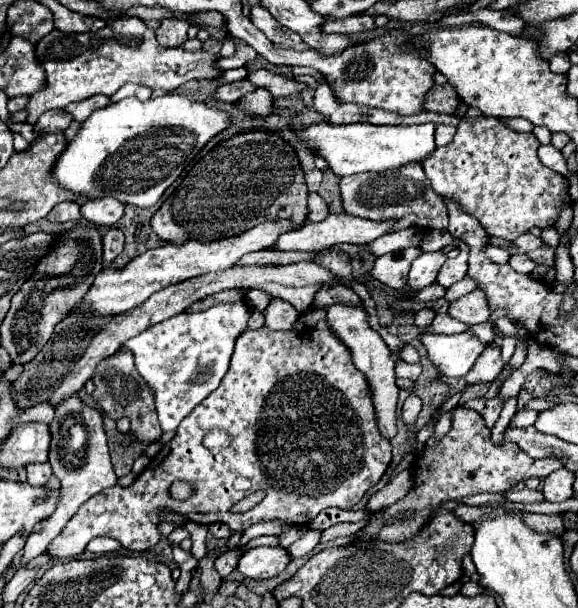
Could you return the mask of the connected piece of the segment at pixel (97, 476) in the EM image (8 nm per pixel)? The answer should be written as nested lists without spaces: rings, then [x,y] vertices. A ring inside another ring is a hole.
[[[70,397],[66,401],[62,401],[60,405],[56,405],[56,419],[50,423],[50,433],[54,433],[54,439],[52,439],[52,447],[50,447],[50,463],[52,463],[52,471],[54,475],[60,479],[62,483],[62,497],[58,501],[58,507],[56,511],[52,513],[52,517],[48,517],[48,521],[42,521],[38,531],[32,533],[28,539],[26,539],[26,547],[24,547],[24,559],[22,559],[22,567],[42,555],[48,547],[48,543],[60,533],[60,529],[74,517],[74,513],[80,509],[82,503],[86,503],[90,497],[94,497],[96,493],[104,491],[106,487],[112,487],[116,485],[116,475],[114,475],[114,469],[112,469],[112,463],[110,463],[110,453],[108,453],[108,443],[106,443],[106,433],[104,433],[104,427],[102,427],[102,417],[96,409],[90,409],[82,399],[78,397]],[[74,415],[82,415],[84,417],[84,427],[88,431],[88,441],[86,441],[86,457],[84,457],[84,465],[82,469],[68,469],[64,463],[62,463],[62,457],[60,457],[60,449],[62,446],[60,434],[62,421],[66,417],[74,417]]]

